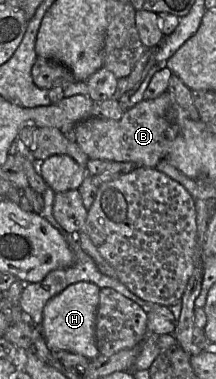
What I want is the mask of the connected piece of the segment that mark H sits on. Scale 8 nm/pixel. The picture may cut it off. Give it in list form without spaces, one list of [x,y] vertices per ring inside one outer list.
[[[79,281],[69,285],[47,302],[44,307],[41,333],[52,352],[70,351],[90,360],[99,356],[95,340],[95,325],[100,290],[101,288],[92,282]]]

